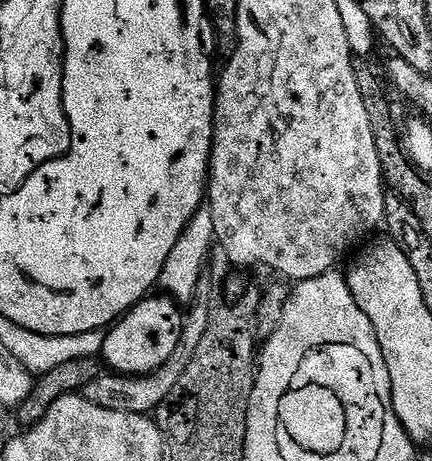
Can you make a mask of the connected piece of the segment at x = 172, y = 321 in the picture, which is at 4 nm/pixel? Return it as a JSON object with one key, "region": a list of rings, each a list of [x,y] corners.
{"region":[[[166,294],[148,295],[140,304],[134,304],[127,315],[106,329],[101,360],[112,373],[123,376],[145,376],[165,365],[181,338],[184,313]]]}

